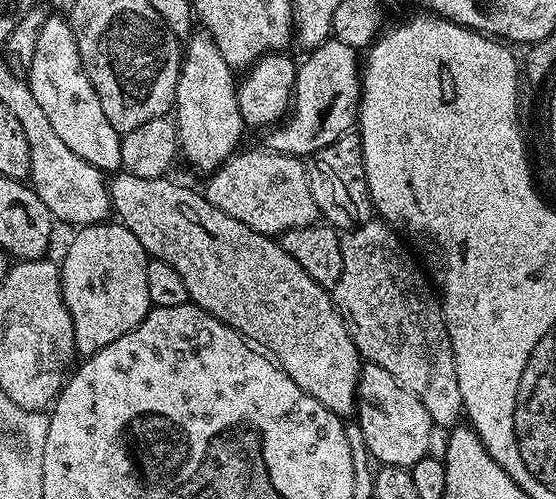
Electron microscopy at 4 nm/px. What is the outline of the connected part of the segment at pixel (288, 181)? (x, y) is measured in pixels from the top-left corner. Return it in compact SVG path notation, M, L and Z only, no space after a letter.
M236 151L220 168L206 177L205 195L229 218L245 222L262 236L279 238L294 228L309 227L320 219L317 202L309 190L309 178L304 161L283 152Z

